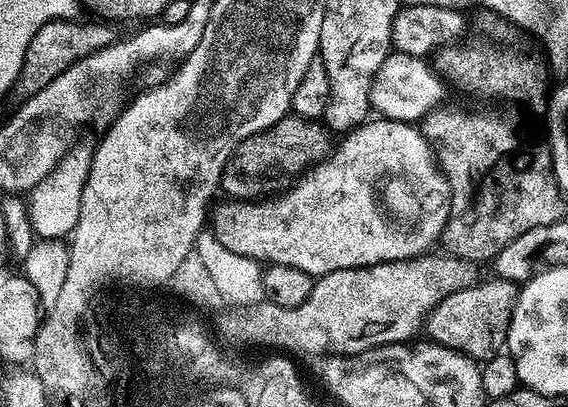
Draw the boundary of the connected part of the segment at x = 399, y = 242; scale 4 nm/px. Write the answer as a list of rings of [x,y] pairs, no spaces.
[[[370,118],[365,124],[349,131],[341,140],[342,145],[335,147],[330,155],[314,167],[293,188],[284,192],[279,198],[268,198],[263,202],[225,202],[212,216],[212,231],[214,235],[224,242],[236,254],[244,254],[248,258],[265,262],[267,265],[279,264],[292,266],[296,270],[304,270],[309,276],[315,278],[328,274],[332,270],[348,270],[349,268],[370,268],[374,264],[383,264],[393,260],[412,260],[417,256],[427,255],[435,243],[441,241],[442,232],[450,217],[450,187],[446,181],[446,173],[438,164],[434,156],[434,149],[427,142],[425,136],[413,123],[405,120],[388,120],[385,118]]]

